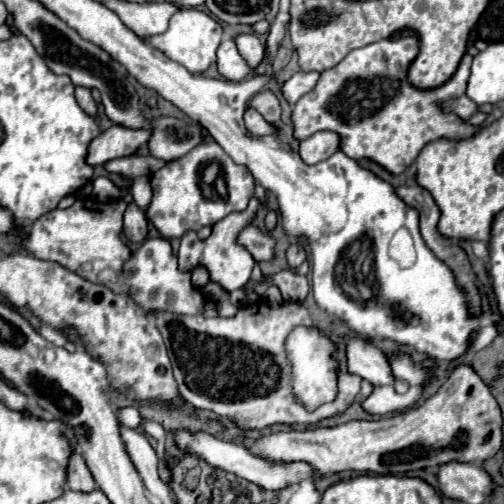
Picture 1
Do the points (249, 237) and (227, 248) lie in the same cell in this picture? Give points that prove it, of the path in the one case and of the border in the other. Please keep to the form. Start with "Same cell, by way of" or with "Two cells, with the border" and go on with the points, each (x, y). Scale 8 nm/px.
Two cells, with the border (250, 225), (242, 228), (240, 233), (237, 233), (236, 242), (241, 247), (244, 247), (245, 251), (252, 254), (255, 263)

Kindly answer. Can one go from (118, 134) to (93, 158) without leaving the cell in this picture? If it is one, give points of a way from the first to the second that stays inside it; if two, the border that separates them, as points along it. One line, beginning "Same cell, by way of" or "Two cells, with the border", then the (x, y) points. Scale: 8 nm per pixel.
Same cell, by way of (101, 148)

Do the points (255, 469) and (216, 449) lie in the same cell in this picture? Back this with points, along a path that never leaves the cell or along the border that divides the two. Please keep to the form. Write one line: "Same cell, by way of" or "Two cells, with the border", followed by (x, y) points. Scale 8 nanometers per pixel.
Same cell, by way of (236, 456)

